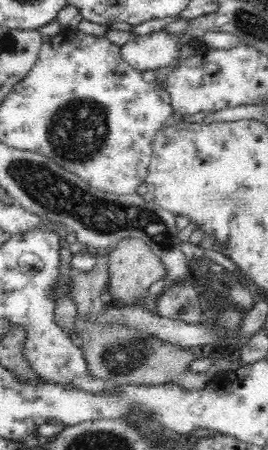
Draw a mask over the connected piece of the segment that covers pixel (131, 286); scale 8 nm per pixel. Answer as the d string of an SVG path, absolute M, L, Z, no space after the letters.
M139 238L122 239L115 248L107 251L109 256L108 273L110 279L107 287L116 305L138 304L137 301L151 301L146 293L153 283L159 281L166 273L166 267L157 254Z

